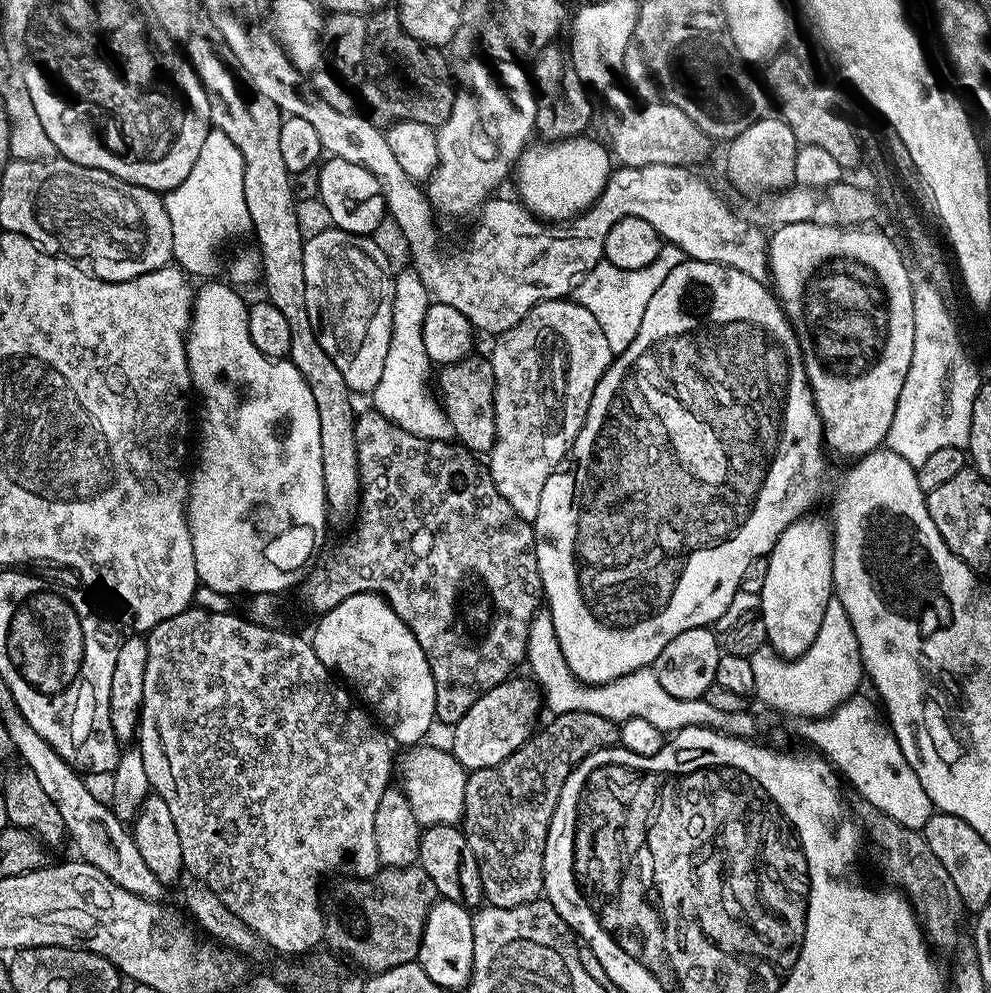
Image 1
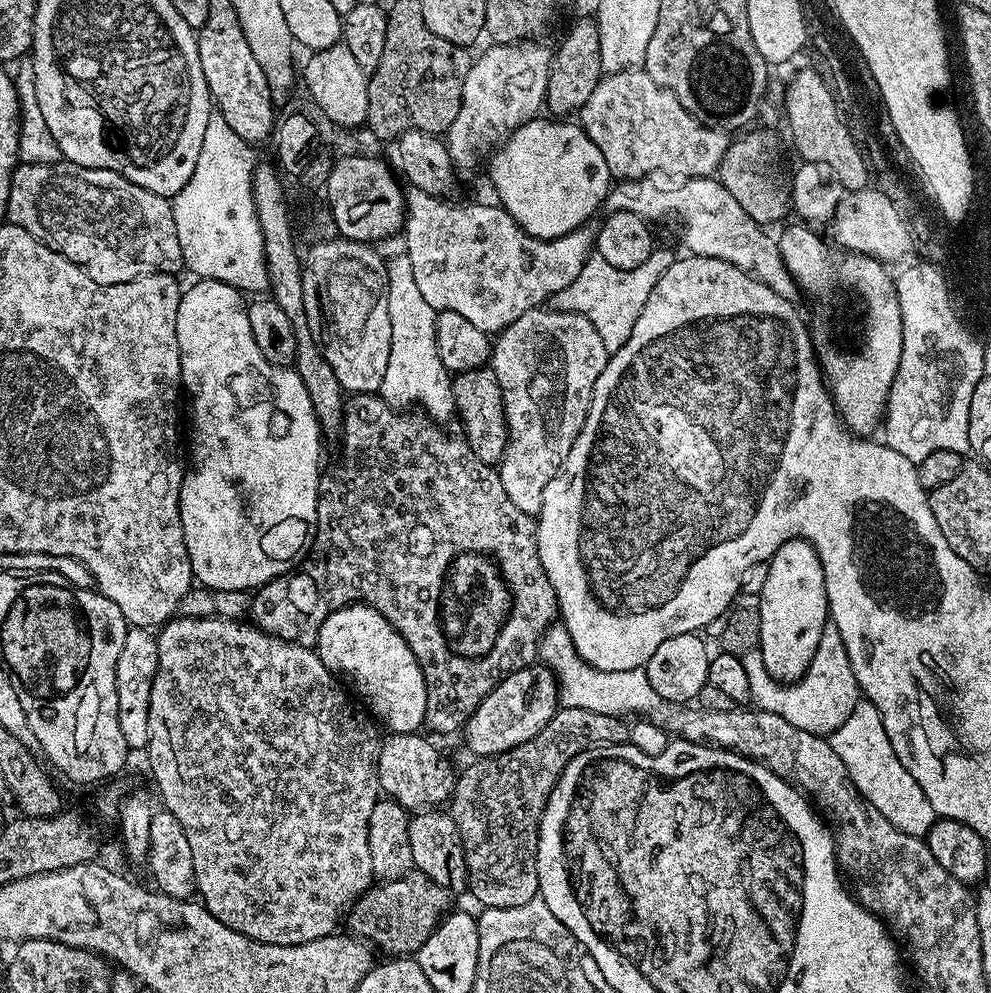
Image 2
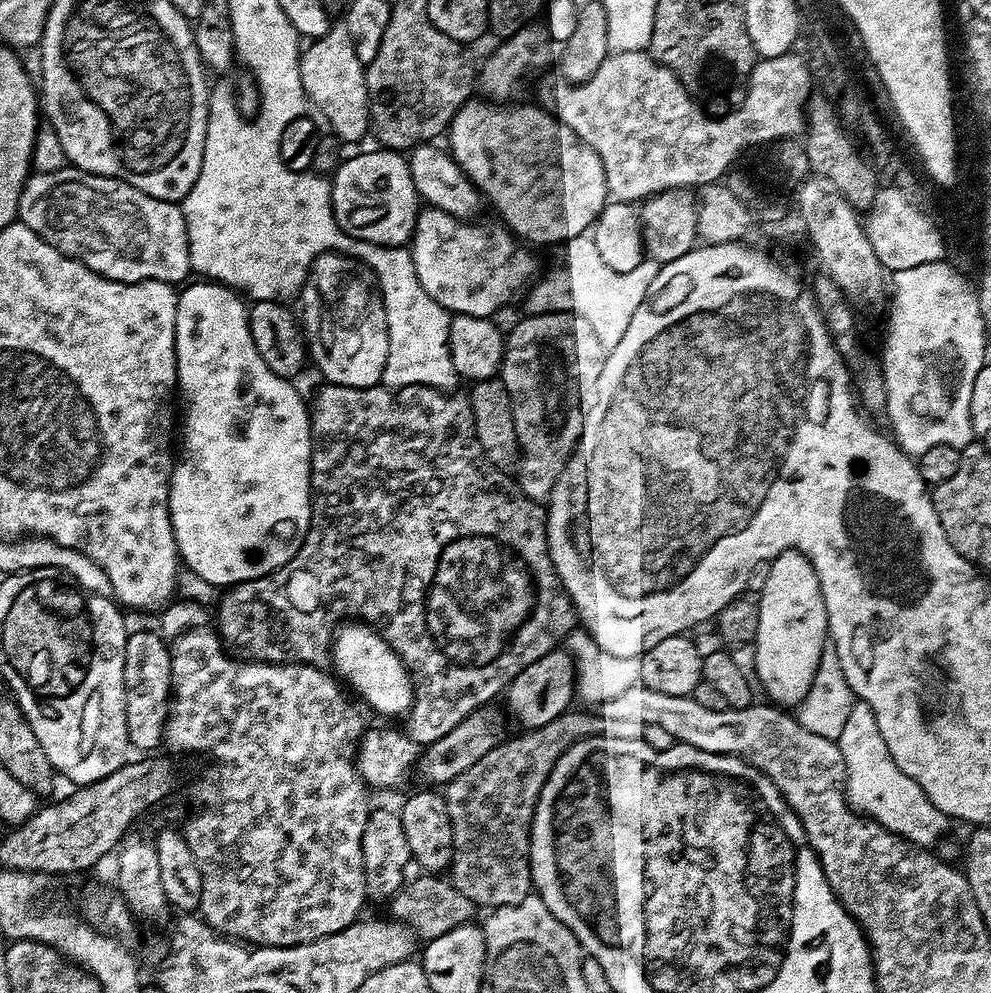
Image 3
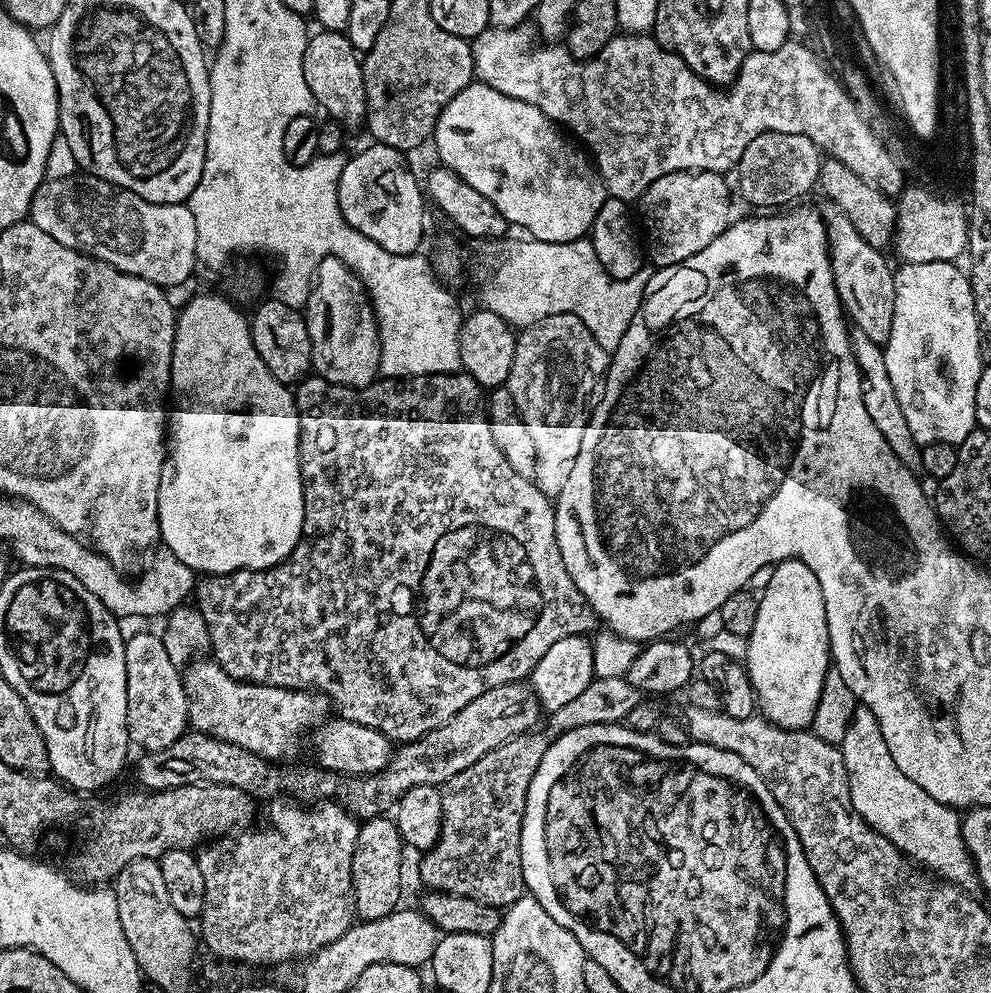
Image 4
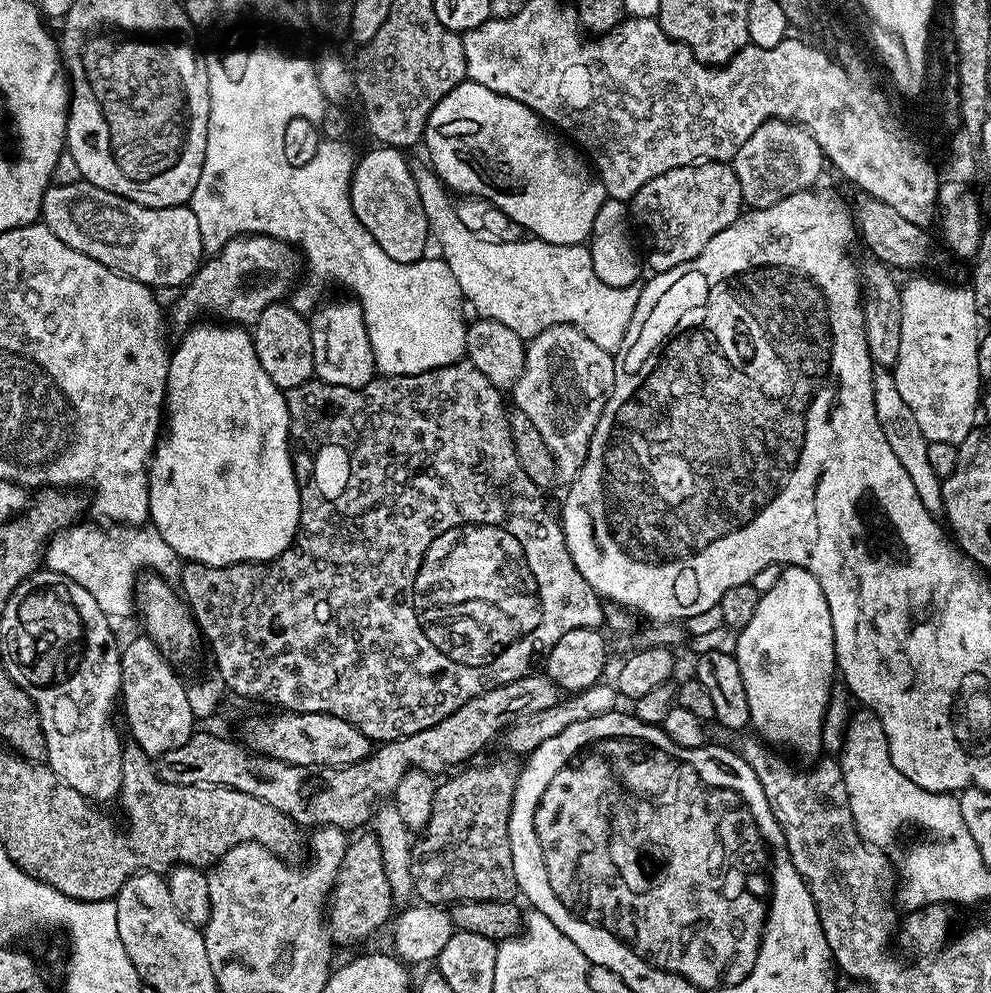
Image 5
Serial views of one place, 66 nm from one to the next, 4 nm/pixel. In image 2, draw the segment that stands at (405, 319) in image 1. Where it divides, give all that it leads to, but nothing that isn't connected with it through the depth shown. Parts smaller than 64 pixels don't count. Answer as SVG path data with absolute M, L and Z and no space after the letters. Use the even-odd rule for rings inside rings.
M400 254L393 260L387 261L388 265L388 305L390 306L390 330L392 331L392 345L390 346L390 362L386 366L386 378L382 378L379 395L387 404L393 406L416 406L421 404L423 411L431 419L444 422L444 419L454 412L452 403L452 376L442 366L442 358L438 358L436 345L436 317L435 308L422 298L418 291L418 282L414 282L414 270L410 270L410 258L407 254Z

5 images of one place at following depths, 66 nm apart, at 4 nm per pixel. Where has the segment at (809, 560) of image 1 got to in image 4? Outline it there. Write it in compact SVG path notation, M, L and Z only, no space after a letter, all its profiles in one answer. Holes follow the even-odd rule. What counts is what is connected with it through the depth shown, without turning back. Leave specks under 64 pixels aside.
M782 560L775 565L770 582L759 593L758 599L758 619L754 622L754 630L747 636L748 649L743 660L756 695L756 707L759 715L770 723L799 732L813 723L823 680L830 669L826 602L822 602L822 586L818 586L818 578L814 578L814 570L810 570L810 566L800 560Z

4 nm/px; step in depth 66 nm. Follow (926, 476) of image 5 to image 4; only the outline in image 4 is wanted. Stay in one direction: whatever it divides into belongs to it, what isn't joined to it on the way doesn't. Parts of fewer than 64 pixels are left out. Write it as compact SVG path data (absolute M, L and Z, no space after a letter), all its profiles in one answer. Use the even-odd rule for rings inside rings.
M856 327L849 331L849 336L851 350L858 362L862 378L863 402L866 405L867 414L873 419L878 430L882 432L883 438L886 439L887 445L890 446L890 450L893 450L895 456L912 471L919 471L921 469L921 445L911 433L902 406L899 405L897 395L894 392L894 386L891 385L883 347L871 342L870 336Z

